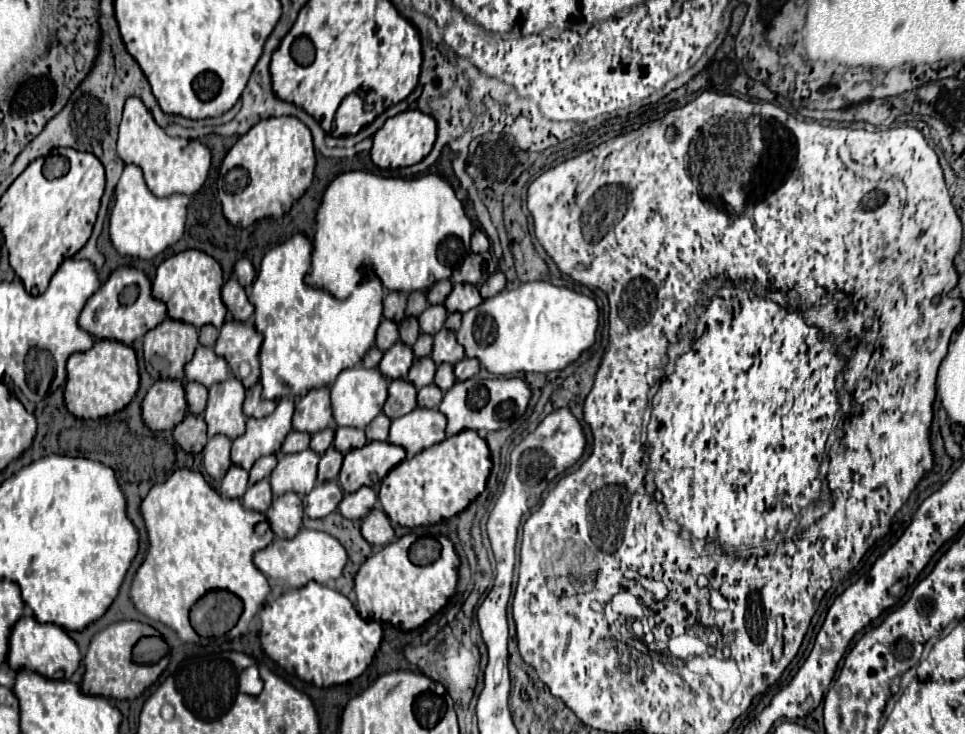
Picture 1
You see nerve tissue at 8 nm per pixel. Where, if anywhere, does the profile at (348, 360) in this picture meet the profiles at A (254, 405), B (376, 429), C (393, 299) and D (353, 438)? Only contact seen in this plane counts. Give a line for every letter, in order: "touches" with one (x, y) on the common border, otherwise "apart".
A: touches (265, 397)
B: apart
C: touches (382, 305)
D: apart

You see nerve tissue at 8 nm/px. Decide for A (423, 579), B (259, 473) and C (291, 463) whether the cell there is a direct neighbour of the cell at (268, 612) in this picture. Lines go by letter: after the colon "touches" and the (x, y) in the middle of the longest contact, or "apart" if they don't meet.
A: touches (356, 610)
B: apart
C: apart

